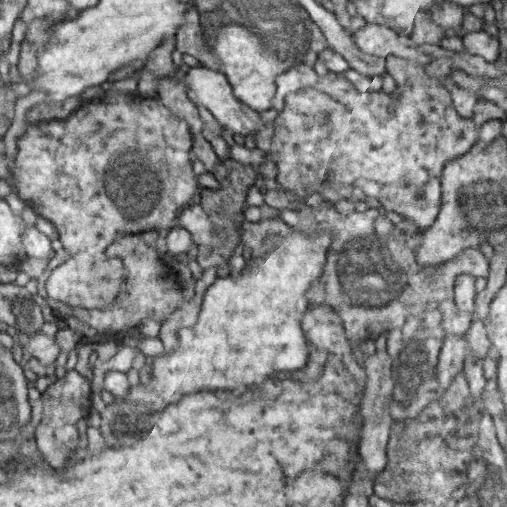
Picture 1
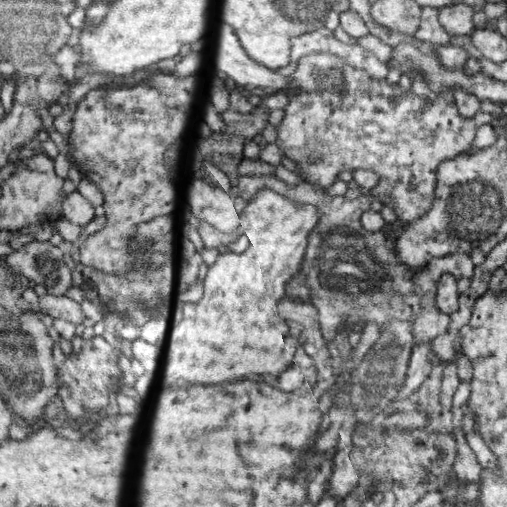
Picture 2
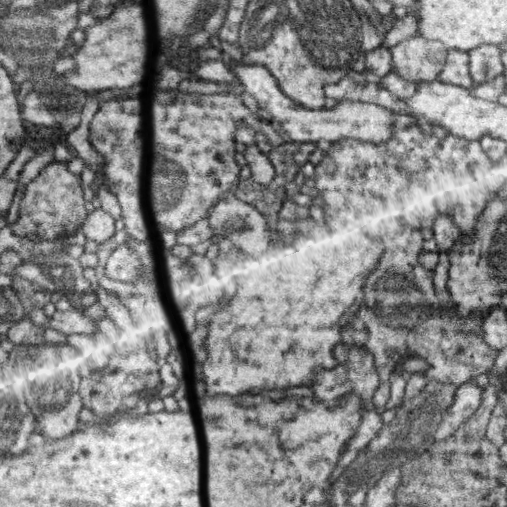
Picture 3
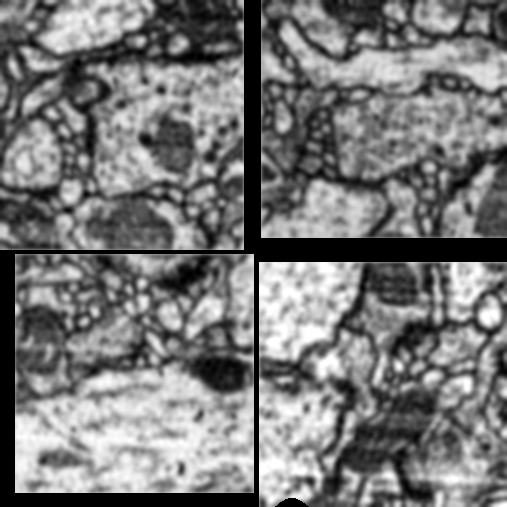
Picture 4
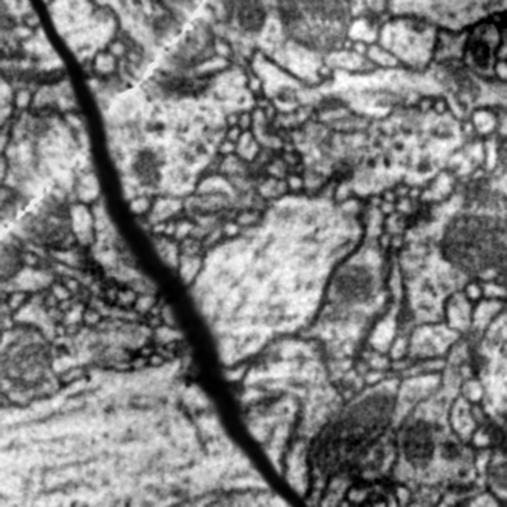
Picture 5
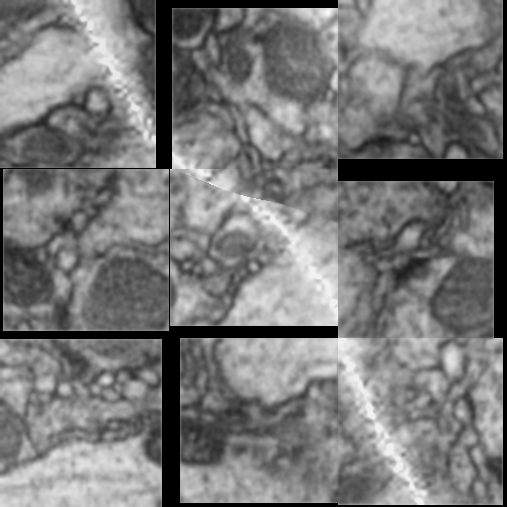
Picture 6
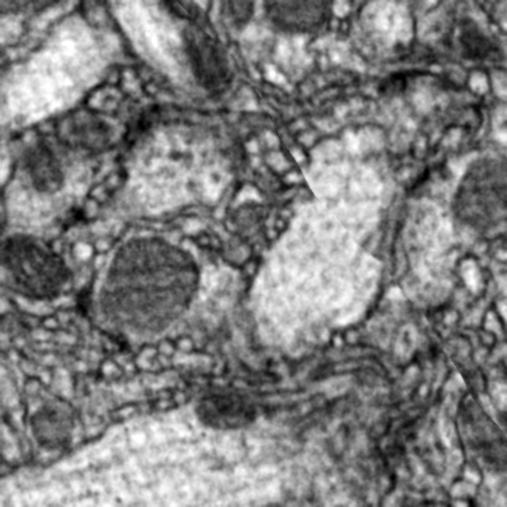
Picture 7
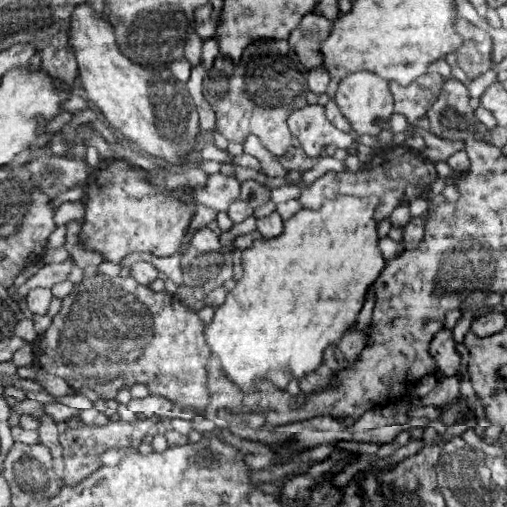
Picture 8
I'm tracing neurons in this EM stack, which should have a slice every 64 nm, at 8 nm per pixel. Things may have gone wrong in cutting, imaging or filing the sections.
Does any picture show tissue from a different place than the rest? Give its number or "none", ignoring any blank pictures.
none

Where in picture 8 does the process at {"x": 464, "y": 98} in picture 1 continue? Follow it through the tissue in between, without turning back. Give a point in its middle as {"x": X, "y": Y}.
{"x": 459, "y": 162}

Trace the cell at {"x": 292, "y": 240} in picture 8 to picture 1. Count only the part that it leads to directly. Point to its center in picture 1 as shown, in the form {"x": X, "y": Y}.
{"x": 250, "y": 330}

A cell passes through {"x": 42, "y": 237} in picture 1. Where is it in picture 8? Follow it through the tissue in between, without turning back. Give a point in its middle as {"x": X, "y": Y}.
{"x": 39, "y": 299}

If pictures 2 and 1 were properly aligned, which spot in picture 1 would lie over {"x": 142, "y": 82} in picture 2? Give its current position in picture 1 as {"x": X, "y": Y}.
{"x": 76, "y": 112}

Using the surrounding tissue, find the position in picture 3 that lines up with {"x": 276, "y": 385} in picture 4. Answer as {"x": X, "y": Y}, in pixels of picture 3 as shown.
{"x": 273, "y": 407}

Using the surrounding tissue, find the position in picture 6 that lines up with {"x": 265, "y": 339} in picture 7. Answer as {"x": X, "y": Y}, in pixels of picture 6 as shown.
{"x": 242, "y": 378}

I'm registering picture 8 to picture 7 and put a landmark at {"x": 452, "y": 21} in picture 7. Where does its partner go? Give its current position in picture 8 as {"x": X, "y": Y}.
{"x": 432, "y": 94}

